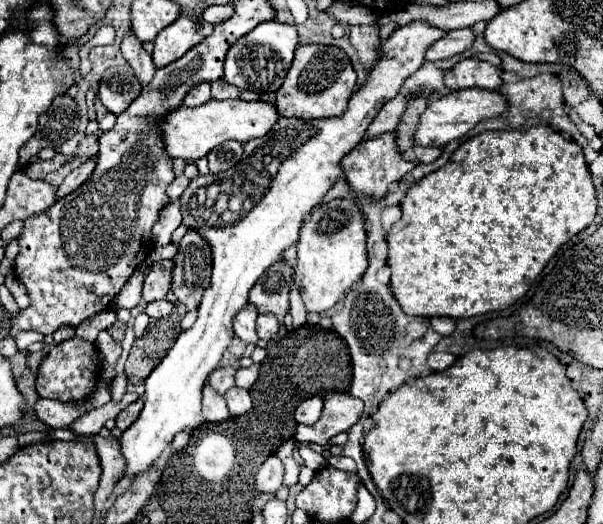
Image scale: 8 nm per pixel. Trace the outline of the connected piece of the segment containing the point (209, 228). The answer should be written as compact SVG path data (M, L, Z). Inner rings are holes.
M422 20L400 26L382 42L376 68L372 68L368 78L350 96L344 114L328 120L280 118L264 138L250 140L254 146L244 148L240 168L230 168L218 176L200 174L190 182L182 194L182 222L212 246L212 282L204 290L198 306L198 320L178 336L166 358L146 378L144 408L138 420L122 432L120 446L126 460L126 476L148 470L172 442L174 434L186 428L198 428L204 422L200 412L204 380L220 366L220 358L234 336L232 318L246 306L250 288L288 246L298 242L304 216L342 178L340 160L344 154L364 140L364 132L376 118L376 112L398 94L408 76L422 68L426 48L444 34L446 30Z

